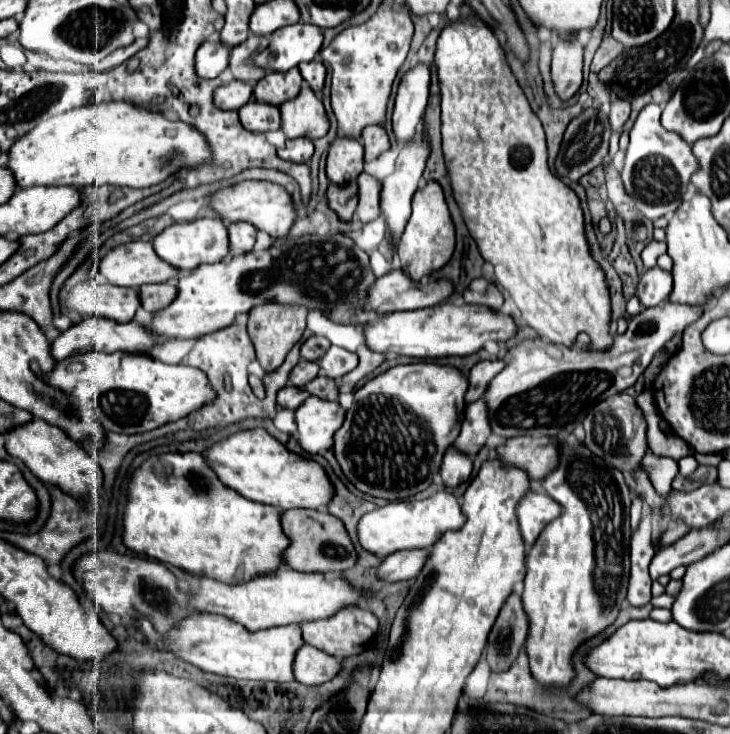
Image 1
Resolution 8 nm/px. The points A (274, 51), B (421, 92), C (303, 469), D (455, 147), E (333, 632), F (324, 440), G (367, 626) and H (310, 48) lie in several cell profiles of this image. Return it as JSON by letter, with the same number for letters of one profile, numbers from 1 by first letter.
{"A":1,"B":2,"C":3,"D":4,"E":5,"F":6,"G":5,"H":1}

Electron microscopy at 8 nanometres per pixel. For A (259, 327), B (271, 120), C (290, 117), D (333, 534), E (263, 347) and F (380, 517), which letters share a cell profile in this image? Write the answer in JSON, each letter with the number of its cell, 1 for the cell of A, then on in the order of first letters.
{"A":1,"B":2,"C":3,"D":4,"E":1,"F":5}

